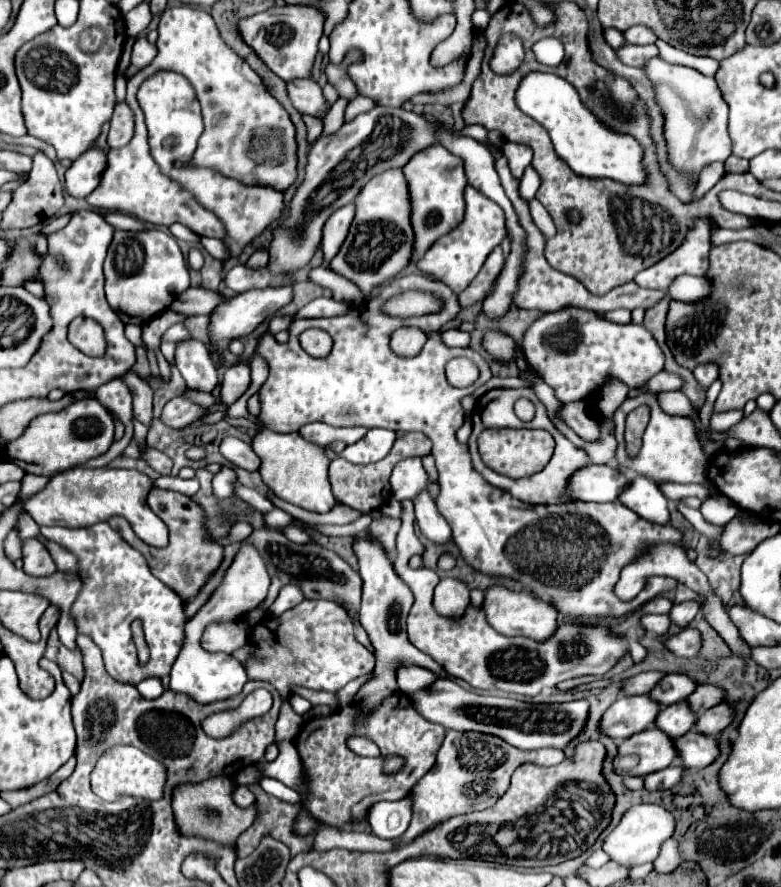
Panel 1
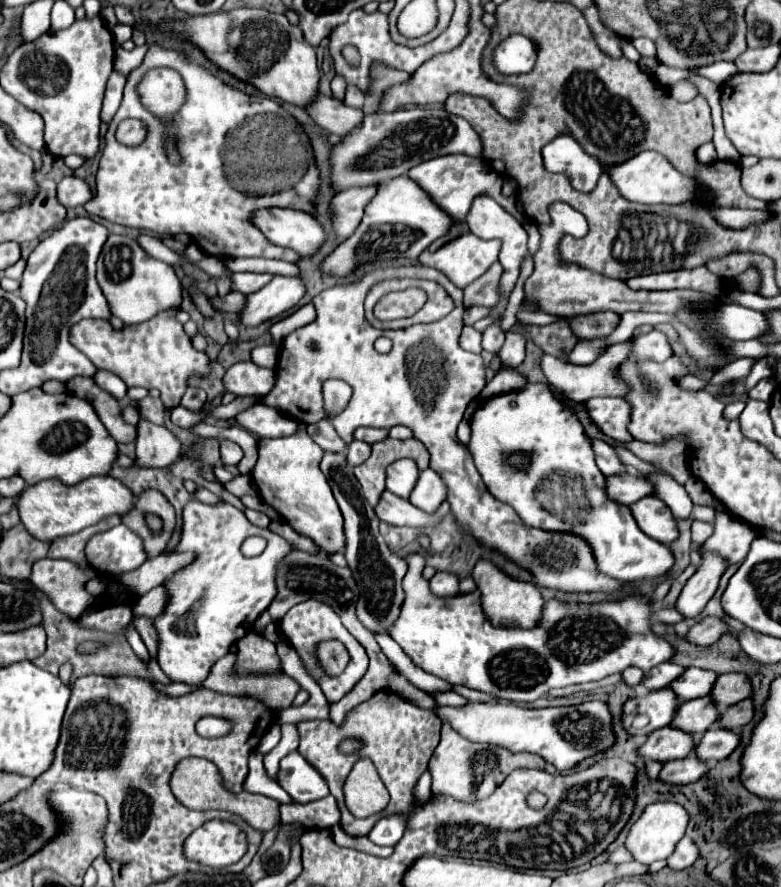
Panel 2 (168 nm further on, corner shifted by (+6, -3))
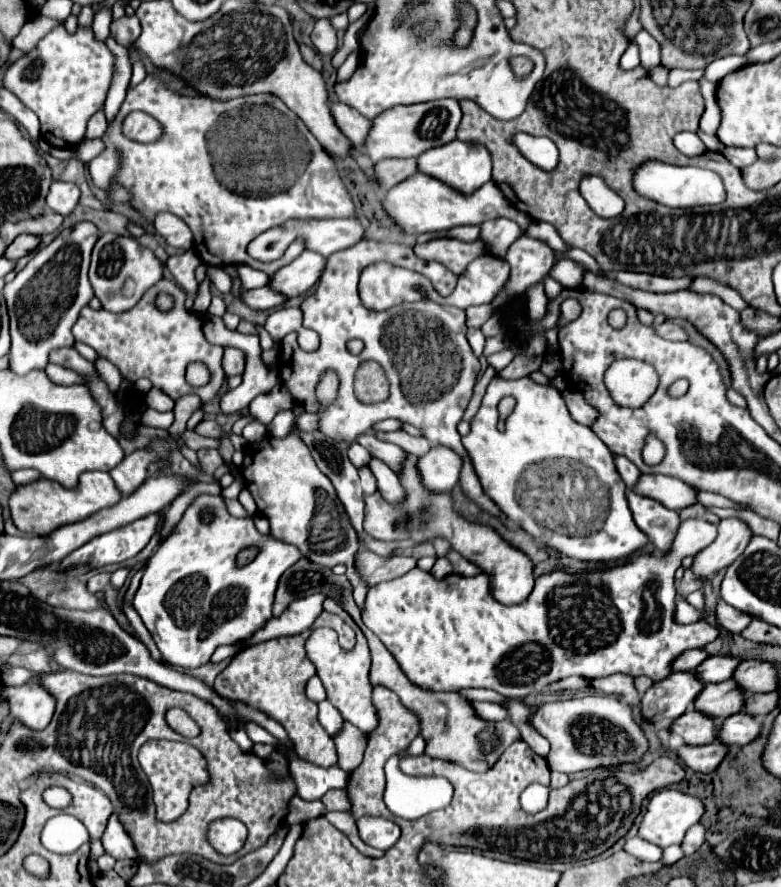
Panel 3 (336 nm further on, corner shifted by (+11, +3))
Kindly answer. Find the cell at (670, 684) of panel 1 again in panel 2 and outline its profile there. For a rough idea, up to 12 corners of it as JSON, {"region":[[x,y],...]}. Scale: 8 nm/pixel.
{"region":[[691,667],[671,683],[681,701],[709,695],[717,675]]}

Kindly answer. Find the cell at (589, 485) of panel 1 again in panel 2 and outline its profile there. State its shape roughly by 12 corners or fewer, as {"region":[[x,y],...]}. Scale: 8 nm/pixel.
{"region":[[641,475],[607,477],[607,493],[623,505],[655,495]]}

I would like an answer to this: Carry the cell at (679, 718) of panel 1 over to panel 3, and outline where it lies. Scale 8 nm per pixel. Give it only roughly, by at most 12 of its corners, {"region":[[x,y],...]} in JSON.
{"region":[[732,679],[704,685],[694,709],[722,723],[742,711]]}

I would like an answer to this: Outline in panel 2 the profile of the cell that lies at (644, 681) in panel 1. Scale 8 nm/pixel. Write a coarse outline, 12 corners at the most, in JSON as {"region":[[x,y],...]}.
{"region":[[661,663],[643,677],[647,689],[669,687],[685,669]]}

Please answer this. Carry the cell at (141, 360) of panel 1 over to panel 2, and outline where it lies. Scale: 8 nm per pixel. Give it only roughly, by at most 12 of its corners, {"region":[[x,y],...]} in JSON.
{"region":[[167,309],[113,329],[103,319],[71,327],[71,343],[127,387],[159,389],[181,403],[191,375],[211,359],[193,349]]}

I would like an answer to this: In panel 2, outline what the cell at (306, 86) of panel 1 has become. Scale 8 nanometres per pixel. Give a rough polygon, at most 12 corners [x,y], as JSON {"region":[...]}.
{"region":[[319,95],[309,115],[321,129],[341,137],[365,117],[343,101]]}

